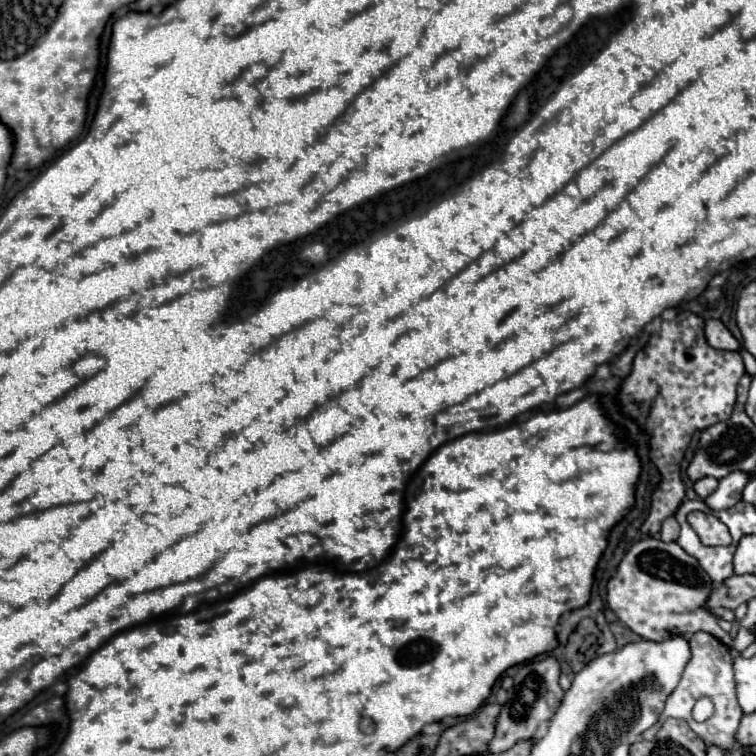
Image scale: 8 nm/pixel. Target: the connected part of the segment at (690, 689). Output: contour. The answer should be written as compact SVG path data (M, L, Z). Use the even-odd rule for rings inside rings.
M695 633L689 639L689 645L691 645L691 659L689 663L685 665L685 671L683 671L683 677L677 685L677 689L667 697L667 703L665 703L665 711L661 715L661 719L651 727L647 729L647 733L643 733L643 739L653 739L657 735L657 729L663 725L663 721L667 717L677 717L677 719L685 719L689 723L689 727L703 739L703 743L707 747L719 747L723 749L725 753L731 753L735 747L737 747L737 741L735 741L735 731L739 727L739 721L743 717L743 711L737 703L737 697L735 697L735 681L733 681L733 651L727 649L727 645L723 645L719 639L715 639L713 635L709 633ZM701 697L709 697L715 705L715 713L713 717L709 717L707 721L703 723L697 723L693 717L691 717L691 711L693 711L693 705L701 699Z

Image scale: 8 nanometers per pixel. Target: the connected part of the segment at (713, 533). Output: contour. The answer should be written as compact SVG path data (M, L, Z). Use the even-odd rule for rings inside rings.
M693 511L689 515L689 525L699 535L703 545L709 545L709 547L719 547L719 545L727 547L727 545L731 545L729 529L715 515Z

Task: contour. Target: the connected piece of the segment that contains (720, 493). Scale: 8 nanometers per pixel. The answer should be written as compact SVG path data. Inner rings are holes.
M745 471L729 473L727 477L719 479L717 493L711 493L705 499L705 503L715 511L733 507L737 501L741 501L741 495L743 495L743 489L745 489L747 481L749 481L749 473L745 473Z

